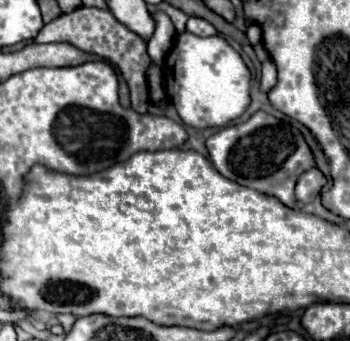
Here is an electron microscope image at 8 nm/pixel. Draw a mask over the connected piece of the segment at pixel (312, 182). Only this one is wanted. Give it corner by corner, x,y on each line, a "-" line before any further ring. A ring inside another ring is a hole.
310,169
310,171
306,171
300,179
298,179
298,183
296,183
296,197
300,199
300,201
314,201
314,197
320,193
320,189
326,185
326,177
324,177
324,173
320,171
320,169

